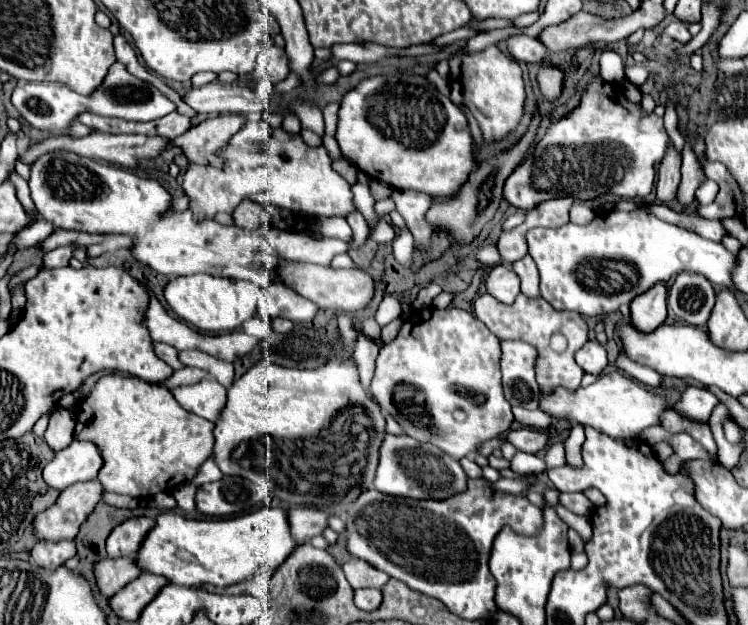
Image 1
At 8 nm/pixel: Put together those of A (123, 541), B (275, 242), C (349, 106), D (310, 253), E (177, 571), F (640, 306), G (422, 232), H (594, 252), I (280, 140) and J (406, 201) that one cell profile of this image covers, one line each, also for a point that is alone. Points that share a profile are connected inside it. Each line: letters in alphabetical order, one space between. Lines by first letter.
A
B D
C
E
F
G J
H
I

